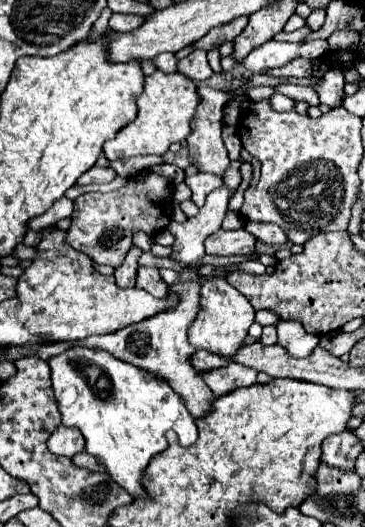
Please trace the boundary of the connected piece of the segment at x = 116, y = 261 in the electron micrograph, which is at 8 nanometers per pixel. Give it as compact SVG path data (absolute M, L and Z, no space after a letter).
M140 174L128 186L100 194L88 192L76 198L76 208L72 214L72 226L68 228L68 242L76 250L88 254L96 264L108 264L118 268L132 246L132 232L144 230L154 234L164 230L170 222L172 212L172 184L158 174Z

